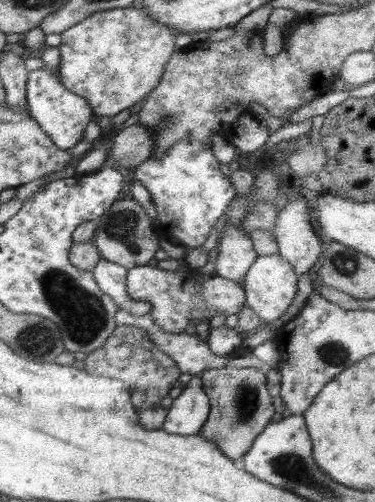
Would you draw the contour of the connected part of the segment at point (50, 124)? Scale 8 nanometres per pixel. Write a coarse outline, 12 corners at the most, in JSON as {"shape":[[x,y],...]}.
{"shape":[[58,47],[27,73],[31,117],[62,150],[84,139],[93,116],[59,78]]}

